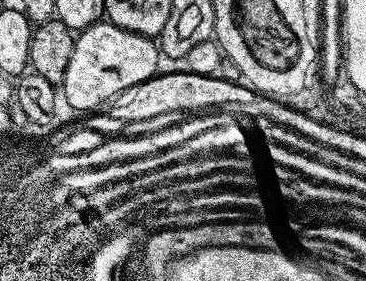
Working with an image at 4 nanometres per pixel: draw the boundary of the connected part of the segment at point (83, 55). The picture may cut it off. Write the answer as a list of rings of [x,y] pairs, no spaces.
[[[102,20],[88,26],[76,35],[76,40],[71,64],[67,64],[63,89],[66,100],[77,110],[96,111],[112,102],[116,94],[123,92],[123,88],[131,88],[131,84],[139,84],[158,73],[158,43],[141,34],[127,32],[114,22]]]

